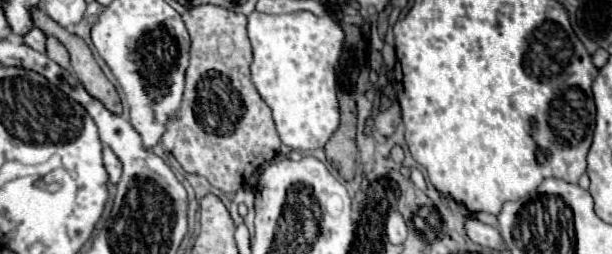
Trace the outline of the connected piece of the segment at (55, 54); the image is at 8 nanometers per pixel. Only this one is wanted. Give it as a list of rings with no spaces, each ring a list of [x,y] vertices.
[[[48,37],[48,41],[46,41],[46,55],[52,59],[52,61],[56,61],[62,69],[68,69],[70,71],[70,53],[68,53],[68,49],[56,39],[56,37]]]

